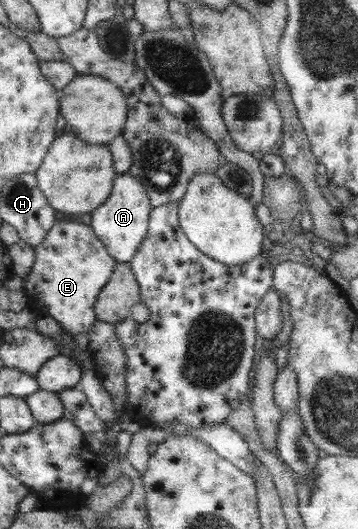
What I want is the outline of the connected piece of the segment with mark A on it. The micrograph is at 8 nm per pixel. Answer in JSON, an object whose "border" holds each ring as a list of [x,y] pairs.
{"border":[[[119,174],[112,196],[91,213],[90,224],[108,252],[118,261],[130,263],[149,235],[150,218],[154,207],[148,190],[140,179],[130,174]]]}

